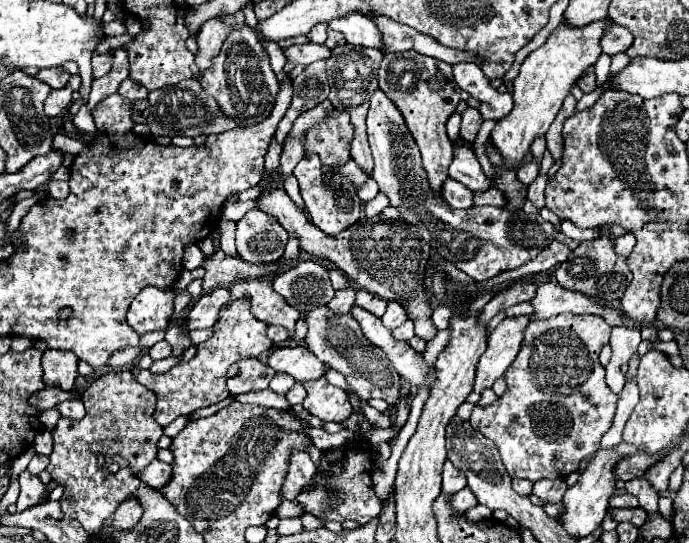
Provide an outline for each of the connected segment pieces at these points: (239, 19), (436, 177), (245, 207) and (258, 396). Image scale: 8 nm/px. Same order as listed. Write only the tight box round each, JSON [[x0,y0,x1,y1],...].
[[195,10,245,72],[379,50,461,196],[223,200,257,222],[235,390,289,410]]

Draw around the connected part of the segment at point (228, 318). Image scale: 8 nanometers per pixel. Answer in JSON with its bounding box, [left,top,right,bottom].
[137,298,271,426]

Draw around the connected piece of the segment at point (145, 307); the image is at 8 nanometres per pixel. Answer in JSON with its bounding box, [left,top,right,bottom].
[127,286,173,334]

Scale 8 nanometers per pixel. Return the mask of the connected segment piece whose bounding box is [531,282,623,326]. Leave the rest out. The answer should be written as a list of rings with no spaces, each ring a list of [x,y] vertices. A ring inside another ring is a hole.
[[[553,282],[541,284],[537,290],[537,296],[531,300],[531,304],[535,308],[533,320],[551,318],[555,314],[597,314],[609,326],[623,326],[623,318],[617,308],[597,304],[589,296],[585,296],[581,292],[565,290]]]

